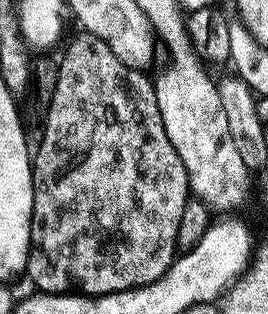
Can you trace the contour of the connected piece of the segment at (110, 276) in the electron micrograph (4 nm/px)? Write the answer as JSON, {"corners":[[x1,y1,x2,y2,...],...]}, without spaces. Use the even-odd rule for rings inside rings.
{"corners":[[78,31,78,36,74,38,69,44,69,49,65,52,65,57,60,57,57,69,59,70,59,82,55,86,55,98,51,98,51,106,49,107,49,115,45,117,45,130,41,134,41,139,36,145,35,151,31,156,31,163,33,165,33,213,31,214,31,238,29,239,29,262,27,265,27,277,34,284,38,293,58,293,58,294,84,294,86,297,94,298,101,296,108,296,111,292,127,291,133,288,140,288,144,284,155,282,161,276,165,275,171,263,171,257,174,255,173,243,177,240,177,235,181,232,181,219,185,216,185,203,191,200,191,193,189,191,189,179,187,172,183,166,179,154,175,154,175,148,171,146,171,142,165,133,165,127,161,121,159,114,159,106,157,105,157,89,152,79,148,80,146,73,139,69,131,69,130,66,125,66,123,62,115,56,113,50,107,42,96,37,95,34,87,31]]}

